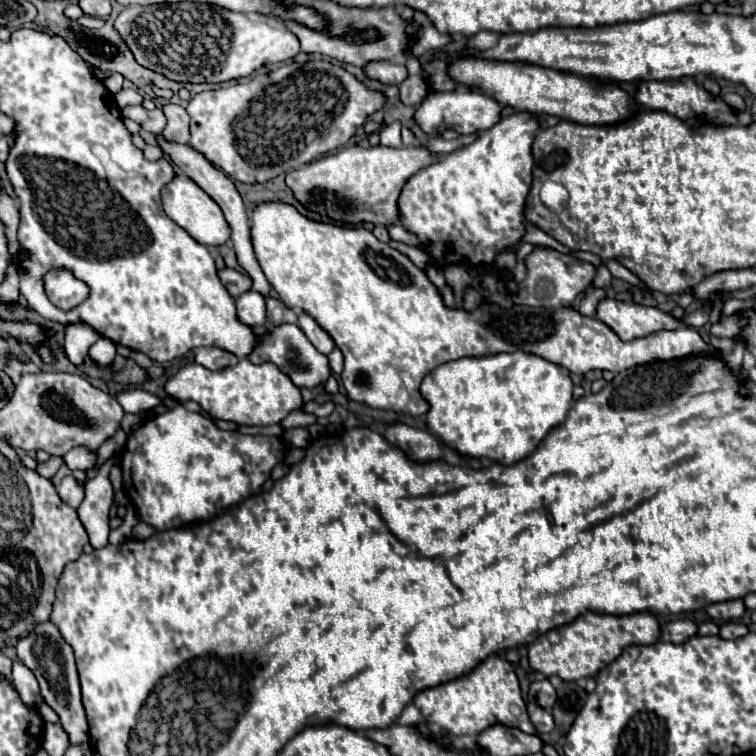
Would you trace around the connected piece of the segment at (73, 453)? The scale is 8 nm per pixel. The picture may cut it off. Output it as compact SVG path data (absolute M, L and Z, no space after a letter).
M72 448L66 456L64 456L64 464L70 468L70 470L86 470L90 466L94 466L96 462L96 454L88 452L86 448Z

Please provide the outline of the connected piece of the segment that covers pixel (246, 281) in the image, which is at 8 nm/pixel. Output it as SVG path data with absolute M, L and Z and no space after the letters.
M232 268L220 270L218 276L220 276L220 282L226 286L226 290L228 290L228 294L230 294L232 298L240 296L242 292L250 290L250 286L252 286L252 282L250 282L250 278L248 278L246 274L242 274L242 272L238 272L238 270L232 270Z

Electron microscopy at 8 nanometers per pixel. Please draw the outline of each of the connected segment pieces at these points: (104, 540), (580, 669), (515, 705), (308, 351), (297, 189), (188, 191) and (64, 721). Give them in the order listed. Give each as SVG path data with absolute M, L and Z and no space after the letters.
M112 455L101 467L100 472L88 480L86 496L78 508L78 516L90 536L90 544L94 548L104 548L108 544L108 520L110 508L116 502L118 506L126 506L128 502L124 491L114 491L109 475L112 466L118 464L120 458Z
M586 612L568 626L554 628L530 644L530 666L546 678L558 676L562 680L578 680L596 676L606 664L616 660L626 646L654 644L660 640L660 624L650 612L634 612L628 616Z
M496 654L488 656L470 674L462 678L418 692L414 698L414 704L420 708L424 718L428 718L430 722L438 724L440 728L444 728L446 732L454 736L464 736L464 734L478 736L480 732L484 732L486 728L494 724L502 724L502 726L518 728L528 734L536 734L534 726L528 720L528 712L522 700L516 672L506 658L496 656Z
M282 324L282 326L268 326L270 334L268 336L260 336L260 344L258 350L254 350L254 362L256 364L264 364L264 362L272 362L276 364L284 374L288 374L292 378L292 382L298 388L316 388L322 386L326 382L326 378L330 376L330 366L328 366L328 358L324 354L320 354L304 336L304 332L296 326L296 324Z
M424 146L408 148L342 148L332 156L324 156L298 170L286 174L286 186L310 210L322 216L332 216L344 222L372 222L372 224L398 224L398 194L404 182L432 164L436 158Z
M178 174L162 188L162 204L164 204L164 212L178 226L182 226L196 242L200 242L204 246L224 244L230 238L230 228L224 220L220 206L194 180L188 180L188 176Z
M42 622L30 632L26 638L20 638L16 644L16 654L20 662L24 662L32 674L36 676L40 684L40 694L44 702L58 714L58 722L68 732L70 744L72 746L82 746L88 742L88 722L84 714L84 706L80 700L80 682L78 682L78 672L74 664L74 654L72 648L62 640L58 628L52 622Z

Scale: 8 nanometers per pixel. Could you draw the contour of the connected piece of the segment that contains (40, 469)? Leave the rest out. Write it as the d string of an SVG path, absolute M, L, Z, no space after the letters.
M54 456L54 460L44 462L44 464L38 464L38 466L36 466L36 472L38 472L40 476L44 476L44 478L52 478L60 466L62 466L62 458Z

